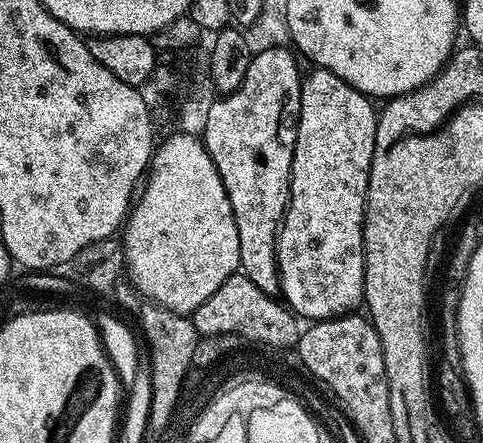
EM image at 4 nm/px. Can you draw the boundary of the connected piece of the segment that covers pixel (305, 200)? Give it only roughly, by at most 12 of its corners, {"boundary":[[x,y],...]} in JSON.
{"boundary":[[302,79],[278,284],[299,319],[364,302],[379,111]]}

